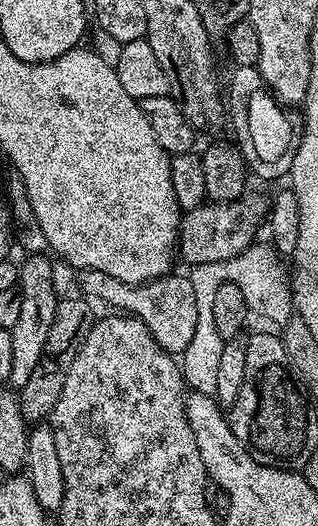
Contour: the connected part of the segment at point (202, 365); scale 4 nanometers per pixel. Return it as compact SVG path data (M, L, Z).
M213 261L212 263L196 263L190 268L189 278L193 285L193 293L197 293L197 329L193 332L193 341L189 341L189 349L185 349L181 356L181 370L184 384L191 391L199 391L203 395L214 396L217 389L217 369L220 368L221 351L224 340L221 333L217 333L217 325L213 325L213 293L226 283L240 283L243 273L239 271L240 264L235 261Z

